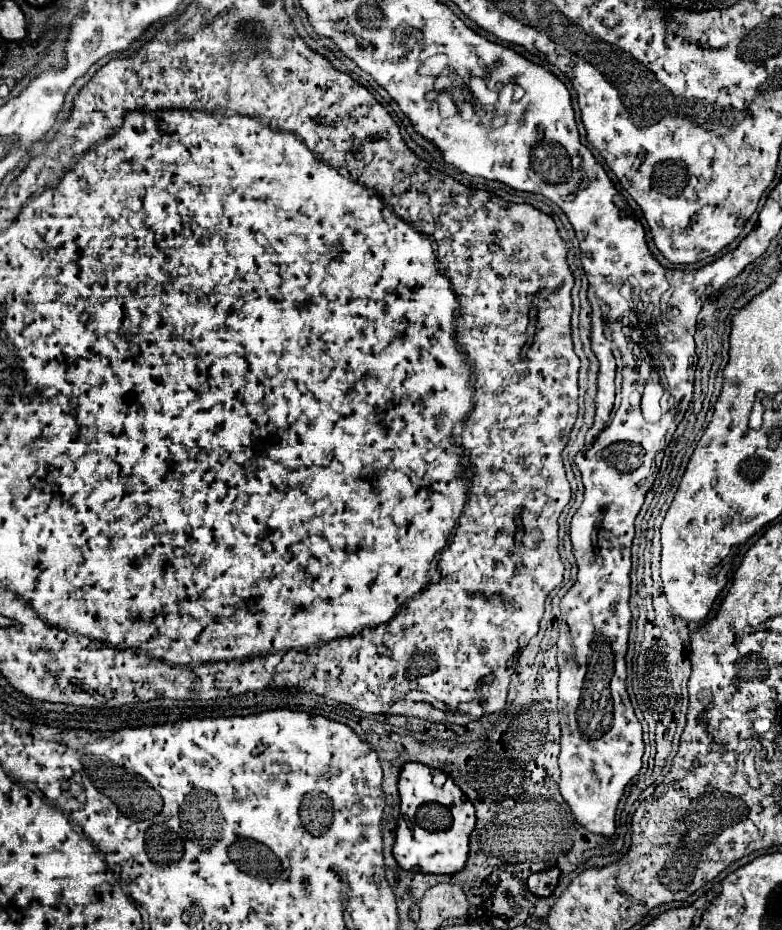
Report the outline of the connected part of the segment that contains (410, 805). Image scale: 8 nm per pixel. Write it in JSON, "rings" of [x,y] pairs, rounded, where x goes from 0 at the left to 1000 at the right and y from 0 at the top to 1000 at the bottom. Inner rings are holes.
{"rings":[[[522,819],[514,824],[509,849],[512,849],[512,880],[506,886],[506,903],[501,918],[512,933],[532,935],[545,940],[581,940],[593,933],[598,923],[598,903],[606,892],[609,877],[606,867],[596,854],[581,843],[573,834],[565,847],[552,843],[552,837],[560,828]],[[522,892],[527,901],[522,901]]]}

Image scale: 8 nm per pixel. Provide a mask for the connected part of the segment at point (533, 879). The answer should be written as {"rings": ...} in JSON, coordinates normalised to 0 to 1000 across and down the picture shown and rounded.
{"rings":[[[701,933],[693,938],[685,938],[675,944],[675,957],[685,963],[703,963],[708,955],[714,953],[716,946],[716,935],[714,933]]]}

